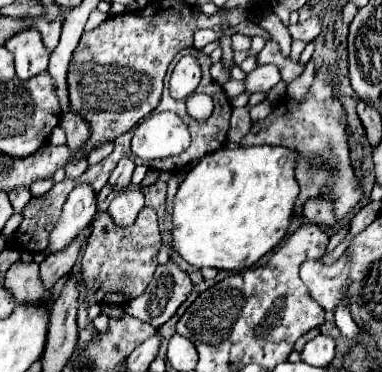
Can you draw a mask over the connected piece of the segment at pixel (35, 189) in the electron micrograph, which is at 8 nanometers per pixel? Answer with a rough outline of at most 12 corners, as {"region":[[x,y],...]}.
{"region":[[52,179],[38,180],[29,189],[33,197],[50,191]]}

